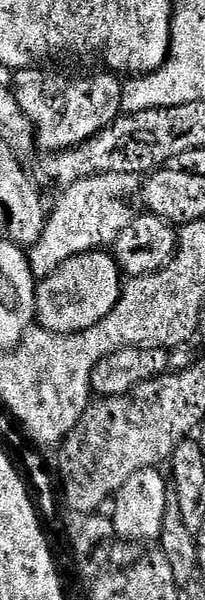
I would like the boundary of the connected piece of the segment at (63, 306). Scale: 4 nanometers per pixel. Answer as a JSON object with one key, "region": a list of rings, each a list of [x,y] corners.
{"region":[[[107,250],[70,255],[49,279],[41,278],[36,288],[36,318],[39,326],[60,334],[85,331],[102,321],[120,300],[122,268]]]}

